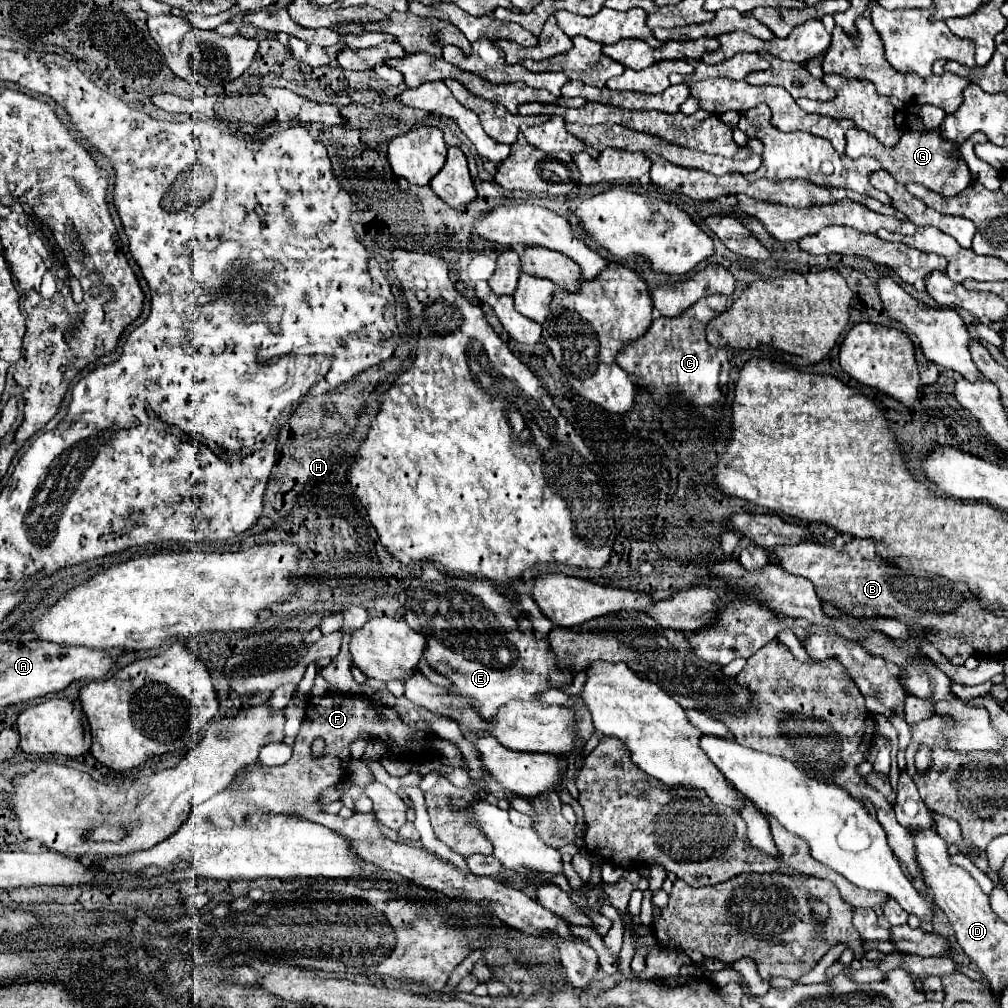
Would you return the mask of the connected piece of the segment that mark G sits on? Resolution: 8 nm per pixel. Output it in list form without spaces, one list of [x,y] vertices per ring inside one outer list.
[[[853,127],[847,131],[845,155],[851,159],[863,157],[863,155],[875,157],[883,165],[883,169],[893,175],[893,179],[897,183],[901,183],[901,185],[917,183],[917,185],[923,185],[941,195],[957,195],[971,181],[971,173],[963,161],[947,161],[947,157],[943,157],[943,141],[939,141],[939,133],[935,133],[935,131],[929,131],[923,135],[919,135],[915,131],[905,131],[901,141],[893,149],[887,149],[869,133]]]

